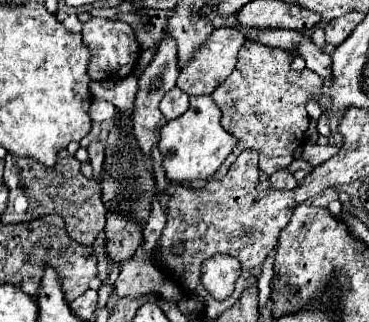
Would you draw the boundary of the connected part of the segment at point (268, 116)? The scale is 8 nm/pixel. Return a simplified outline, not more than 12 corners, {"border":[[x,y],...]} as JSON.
{"border":[[246,38],[212,92],[238,138],[214,174],[256,150],[270,176],[294,160],[324,80]]}

